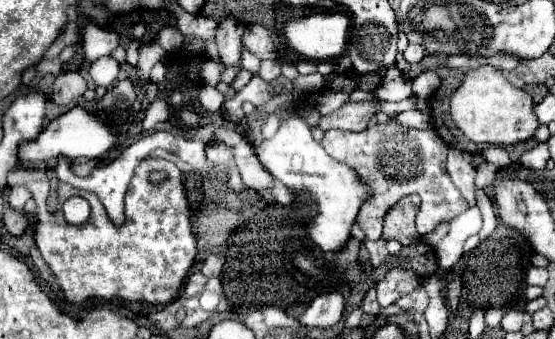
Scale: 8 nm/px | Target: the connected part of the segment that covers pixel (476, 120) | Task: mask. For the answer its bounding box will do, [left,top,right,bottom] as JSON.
[450,65,538,145]

